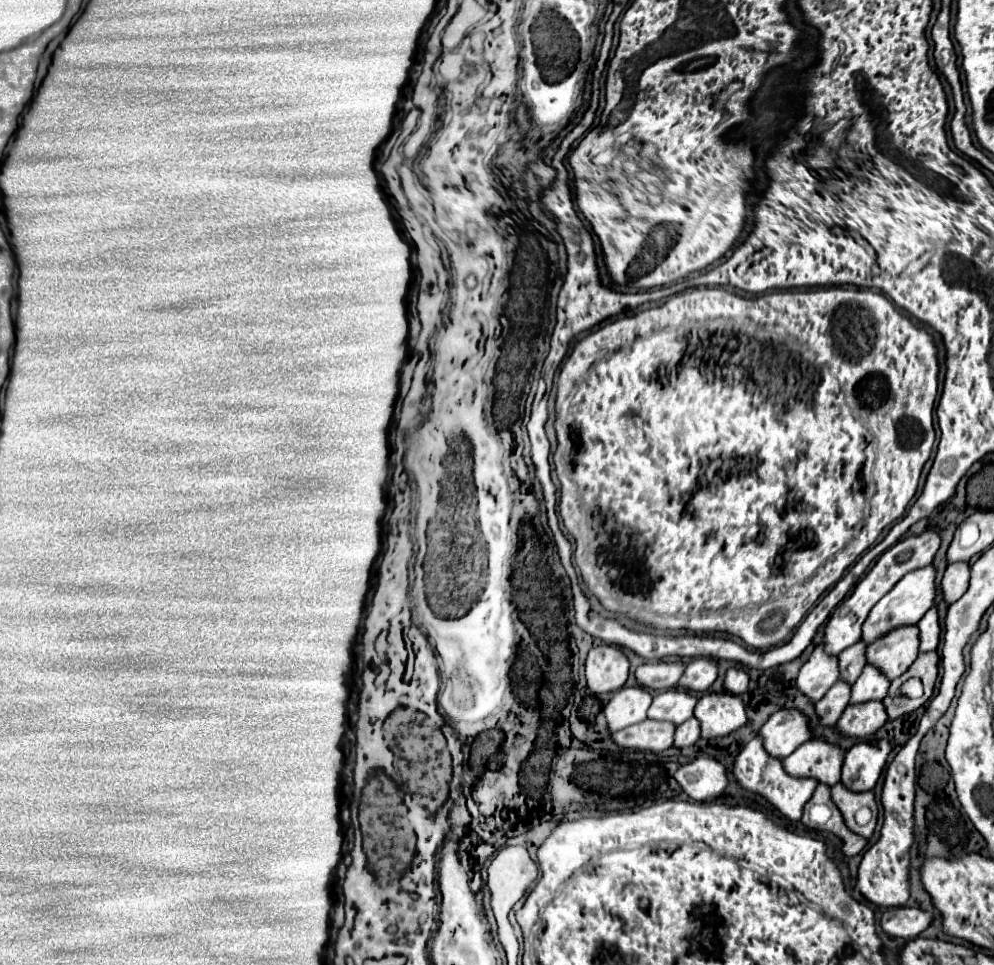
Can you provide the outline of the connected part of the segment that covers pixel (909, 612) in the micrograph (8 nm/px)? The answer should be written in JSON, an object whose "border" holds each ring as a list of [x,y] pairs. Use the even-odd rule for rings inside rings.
{"border":[[[922,567],[922,571],[912,571],[912,575],[904,575],[904,579],[900,579],[900,583],[888,591],[868,613],[864,625],[862,625],[862,641],[866,645],[874,643],[876,639],[888,635],[890,631],[904,627],[904,625],[916,625],[924,613],[932,607],[936,597],[936,583],[934,583],[934,567]]]}

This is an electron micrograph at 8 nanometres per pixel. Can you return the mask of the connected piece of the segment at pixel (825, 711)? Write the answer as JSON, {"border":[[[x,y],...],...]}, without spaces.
{"border":[[[836,681],[832,689],[828,689],[828,693],[816,703],[816,715],[822,727],[834,727],[838,723],[842,711],[848,705],[848,695],[850,695],[850,687],[846,683]]]}

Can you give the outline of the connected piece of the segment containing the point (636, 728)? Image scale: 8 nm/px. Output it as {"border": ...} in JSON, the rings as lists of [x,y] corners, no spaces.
{"border":[[[646,719],[644,723],[626,727],[618,733],[612,733],[612,741],[622,749],[634,749],[634,751],[650,751],[650,753],[662,753],[672,747],[672,723],[656,723]]]}

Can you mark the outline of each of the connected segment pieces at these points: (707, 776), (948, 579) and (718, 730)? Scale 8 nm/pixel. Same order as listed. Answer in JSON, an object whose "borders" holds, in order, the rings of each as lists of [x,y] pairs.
{"borders":[[[[698,757],[682,765],[674,773],[674,779],[682,787],[682,791],[694,801],[712,801],[730,783],[730,775],[724,765],[712,757]]],[[[952,563],[952,565],[948,565],[946,571],[944,571],[944,577],[940,581],[942,599],[948,605],[958,601],[964,595],[964,591],[968,589],[968,579],[970,579],[968,563]]],[[[706,693],[696,709],[694,717],[700,723],[700,737],[722,739],[746,723],[746,711],[742,699],[728,693]]]]}

